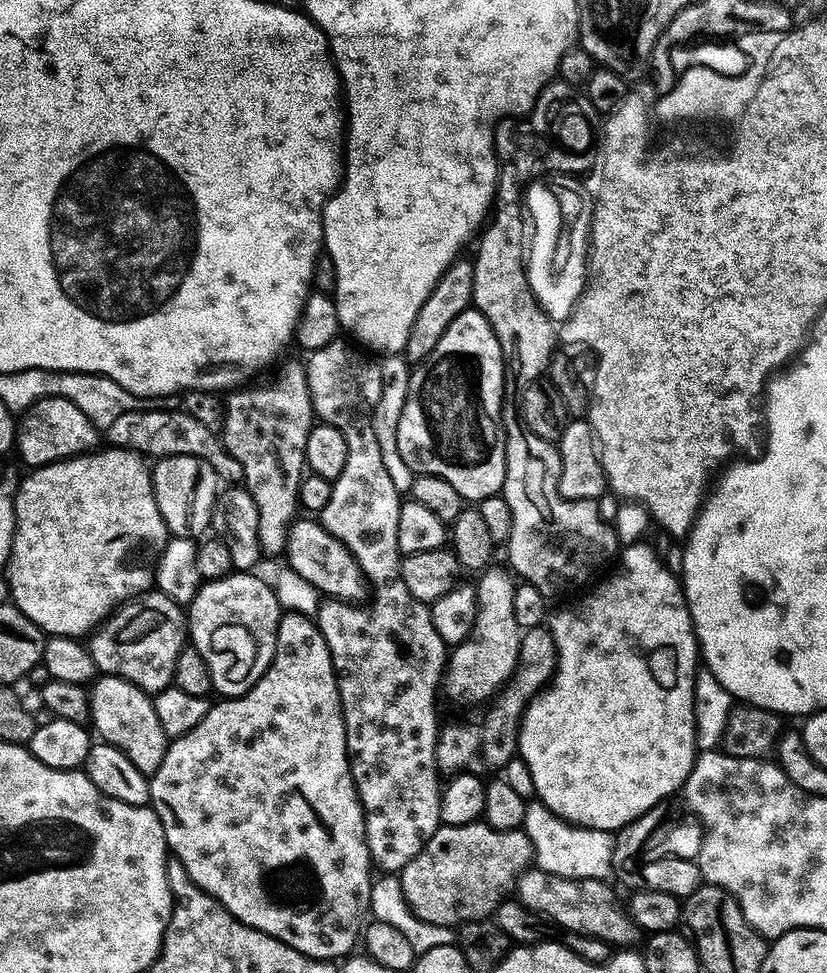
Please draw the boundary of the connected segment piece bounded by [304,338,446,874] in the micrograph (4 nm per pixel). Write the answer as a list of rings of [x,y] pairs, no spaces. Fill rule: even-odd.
[[[337,338],[322,346],[322,350],[314,350],[307,359],[304,373],[312,411],[323,423],[334,426],[334,430],[346,438],[348,451],[346,466],[342,466],[342,474],[332,481],[330,502],[326,502],[326,510],[318,513],[318,519],[327,532],[334,534],[334,538],[338,538],[338,542],[350,550],[370,585],[370,596],[372,592],[369,604],[321,599],[314,619],[322,638],[326,638],[336,671],[336,685],[340,691],[346,726],[348,764],[352,767],[352,781],[356,783],[360,805],[364,808],[368,855],[381,873],[399,874],[441,827],[442,776],[436,766],[436,691],[441,691],[442,677],[446,671],[446,645],[438,630],[434,630],[431,607],[425,601],[414,598],[414,594],[406,590],[406,582],[402,582],[402,553],[398,546],[398,514],[402,493],[398,486],[394,486],[394,478],[390,478],[386,462],[382,462],[382,450],[378,447],[372,421],[384,385],[379,363],[344,338]]]

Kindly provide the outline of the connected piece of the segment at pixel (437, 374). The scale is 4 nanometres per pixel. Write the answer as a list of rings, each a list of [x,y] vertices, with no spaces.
[[[470,306],[462,314],[458,314],[458,318],[454,318],[454,322],[450,322],[450,326],[446,326],[446,334],[442,334],[438,346],[434,346],[434,350],[430,350],[430,354],[412,368],[410,390],[406,394],[406,406],[402,406],[402,418],[398,418],[398,454],[402,454],[402,462],[406,462],[406,466],[410,466],[413,473],[425,472],[434,474],[438,478],[446,478],[446,482],[450,482],[450,486],[454,486],[454,490],[458,490],[458,494],[465,502],[479,502],[497,495],[503,489],[506,478],[506,446],[504,445],[504,425],[502,423],[505,395],[504,351],[500,349],[500,343],[490,322],[486,322],[486,318],[476,307]]]

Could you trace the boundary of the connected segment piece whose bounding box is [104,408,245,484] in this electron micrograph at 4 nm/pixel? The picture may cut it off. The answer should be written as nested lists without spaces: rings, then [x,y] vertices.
[[[174,410],[127,411],[114,419],[104,429],[105,441],[111,447],[130,448],[143,456],[159,458],[162,456],[188,456],[202,458],[213,466],[216,475],[226,484],[240,484],[244,481],[244,464],[225,450],[219,435],[200,419],[188,412]]]

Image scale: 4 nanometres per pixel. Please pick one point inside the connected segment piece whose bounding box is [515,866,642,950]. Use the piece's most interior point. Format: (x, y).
(589, 907)

